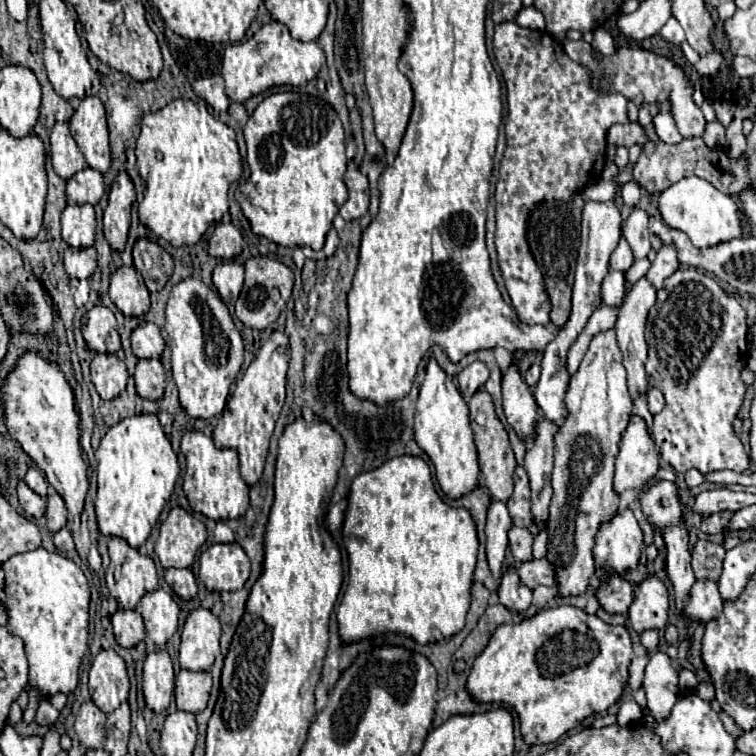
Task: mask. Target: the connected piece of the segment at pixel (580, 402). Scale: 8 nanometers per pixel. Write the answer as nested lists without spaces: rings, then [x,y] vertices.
[[[615,329],[601,331],[591,339],[579,371],[571,377],[565,395],[565,409],[567,417],[553,437],[555,467],[553,499],[547,523],[547,559],[557,571],[559,595],[567,597],[585,593],[595,573],[593,547],[597,531],[603,523],[617,515],[619,497],[613,491],[613,471],[621,437],[631,417],[633,401],[627,389],[627,373]]]

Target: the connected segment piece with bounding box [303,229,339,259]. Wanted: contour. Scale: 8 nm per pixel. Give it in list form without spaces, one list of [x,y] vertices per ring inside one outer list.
[[[331,229],[327,233],[327,241],[325,241],[325,247],[321,251],[313,251],[309,247],[303,247],[303,253],[307,259],[329,259],[331,255],[335,255],[335,249],[337,249],[337,243],[339,243],[339,237],[337,237],[337,231]]]

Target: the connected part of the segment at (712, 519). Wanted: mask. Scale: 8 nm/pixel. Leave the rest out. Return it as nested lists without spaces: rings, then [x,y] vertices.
[[[723,511],[723,513],[709,515],[709,517],[703,519],[703,523],[701,523],[701,531],[707,533],[707,535],[719,535],[719,533],[723,533],[723,531],[727,529],[731,517],[733,517],[731,511]]]

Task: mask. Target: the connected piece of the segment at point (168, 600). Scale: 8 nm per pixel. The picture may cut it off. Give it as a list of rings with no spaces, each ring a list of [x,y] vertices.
[[[161,587],[143,595],[139,603],[139,611],[145,621],[147,637],[155,645],[165,645],[167,639],[177,631],[179,607],[173,601],[173,597]]]

